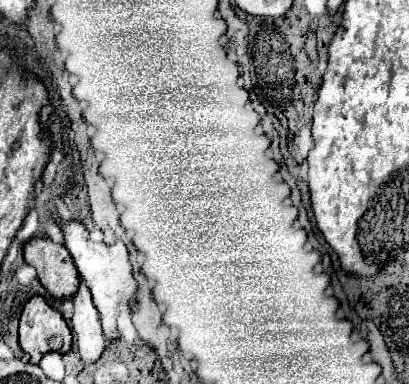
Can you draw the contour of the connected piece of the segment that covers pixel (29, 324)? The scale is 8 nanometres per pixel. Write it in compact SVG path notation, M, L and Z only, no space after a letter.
M33 295L19 317L19 343L37 365L43 353L67 353L71 347L71 331L63 315L51 307L43 295Z

